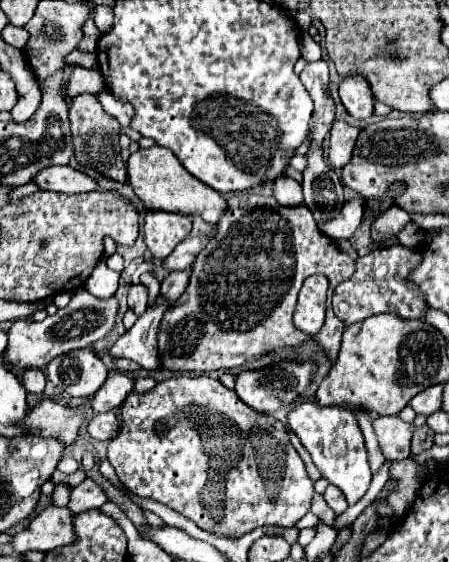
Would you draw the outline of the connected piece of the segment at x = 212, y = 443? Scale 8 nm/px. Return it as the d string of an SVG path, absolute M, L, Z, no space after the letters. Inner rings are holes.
M208 376L162 380L150 392L128 394L120 404L120 414L122 428L118 436L110 440L108 460L130 492L158 500L218 536L242 536L262 524L294 526L310 512L314 484L306 474L302 458L290 444L286 426L274 416L260 414L246 406L234 390L228 390L218 380ZM198 408L214 412L206 424L200 424L200 430L204 430L202 436L200 430L196 430Z

